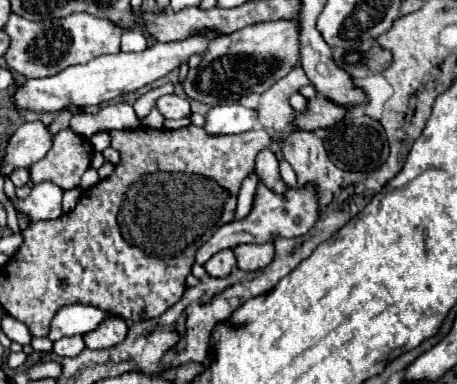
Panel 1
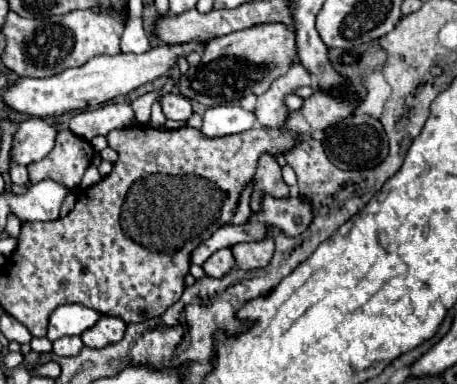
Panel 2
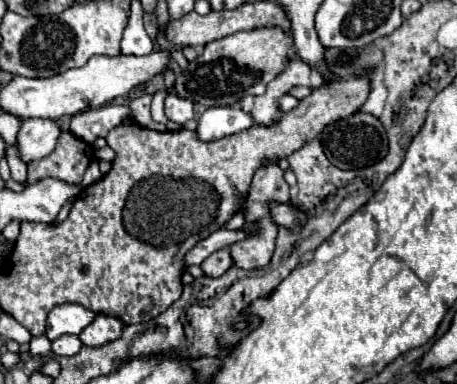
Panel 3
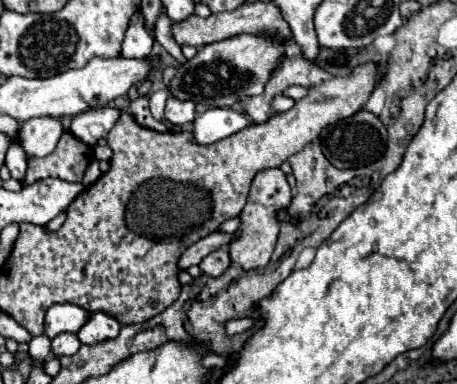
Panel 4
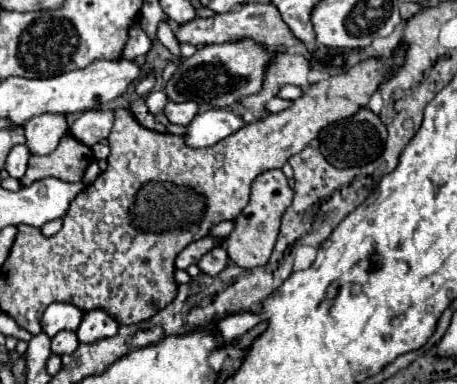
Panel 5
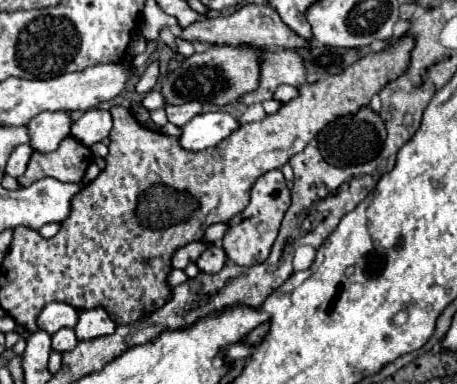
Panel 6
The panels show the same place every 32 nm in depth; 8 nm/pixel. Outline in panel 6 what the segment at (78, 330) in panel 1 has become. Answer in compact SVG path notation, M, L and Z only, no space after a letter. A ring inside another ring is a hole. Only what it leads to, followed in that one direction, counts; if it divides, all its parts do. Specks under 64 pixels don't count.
M52 302L40 312L40 330L56 334L60 328L76 328L80 312L64 302Z

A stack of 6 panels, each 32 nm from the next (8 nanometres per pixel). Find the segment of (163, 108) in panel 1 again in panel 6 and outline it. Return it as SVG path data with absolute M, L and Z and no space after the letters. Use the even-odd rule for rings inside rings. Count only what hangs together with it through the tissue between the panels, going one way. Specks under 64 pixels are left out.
M184 102L184 104L166 104L166 116L168 116L168 122L176 124L176 126L184 126L188 120L192 120L196 114L200 114L202 106L198 102Z

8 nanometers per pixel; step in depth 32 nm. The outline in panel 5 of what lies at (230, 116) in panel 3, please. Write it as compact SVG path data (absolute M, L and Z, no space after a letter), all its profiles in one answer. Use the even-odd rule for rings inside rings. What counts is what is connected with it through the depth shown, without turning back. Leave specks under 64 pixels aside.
M214 108L214 110L198 114L188 124L186 140L188 140L188 144L192 144L196 148L206 148L206 146L212 146L212 144L228 138L230 134L238 132L242 126L246 126L242 116L234 114L232 110Z

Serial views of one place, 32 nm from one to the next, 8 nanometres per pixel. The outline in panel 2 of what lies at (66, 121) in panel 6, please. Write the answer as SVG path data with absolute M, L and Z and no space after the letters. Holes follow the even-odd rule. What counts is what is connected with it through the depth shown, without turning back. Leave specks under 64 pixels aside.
M40 118L22 122L14 134L10 160L20 166L28 166L32 162L42 160L54 148L54 138L56 130L52 128L52 124Z

